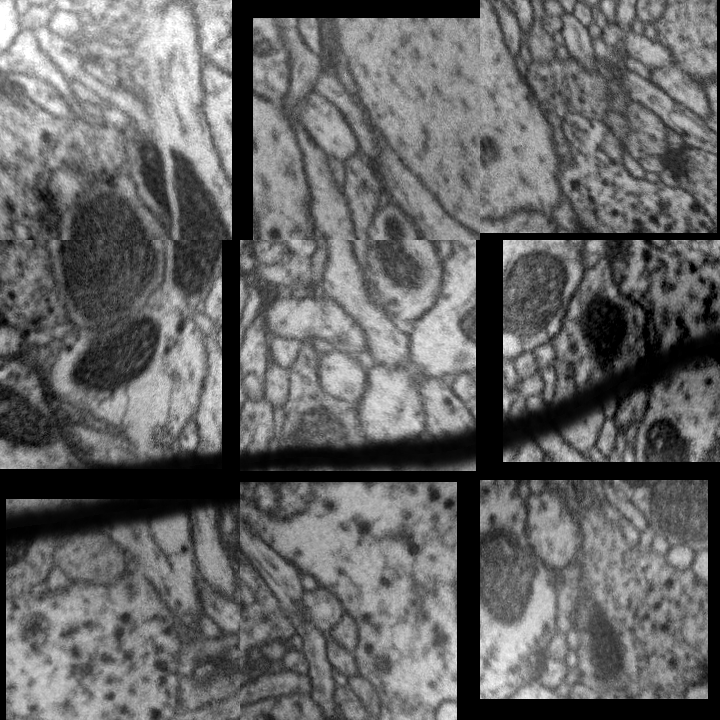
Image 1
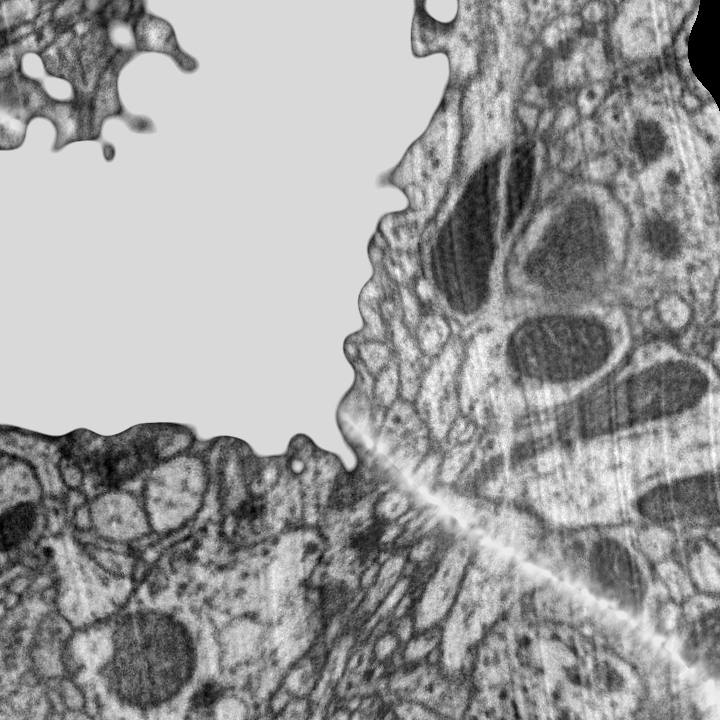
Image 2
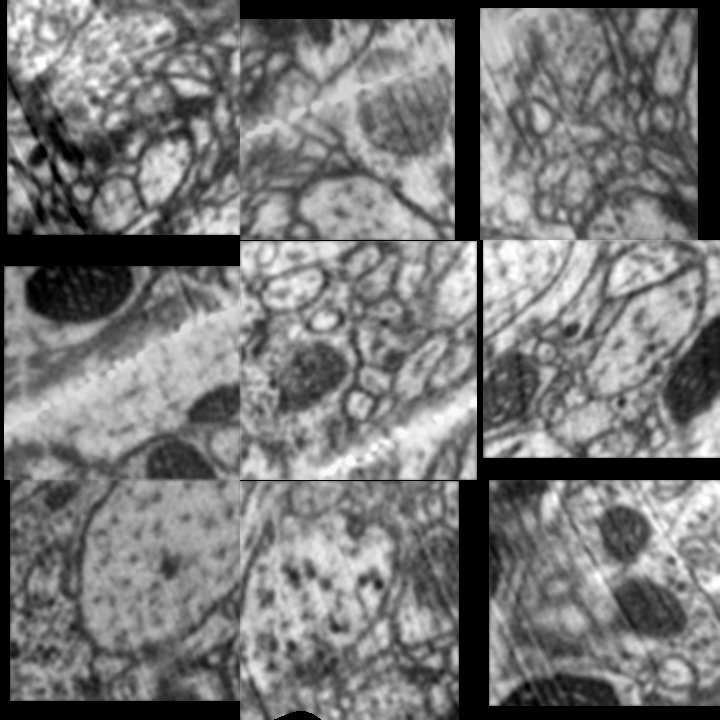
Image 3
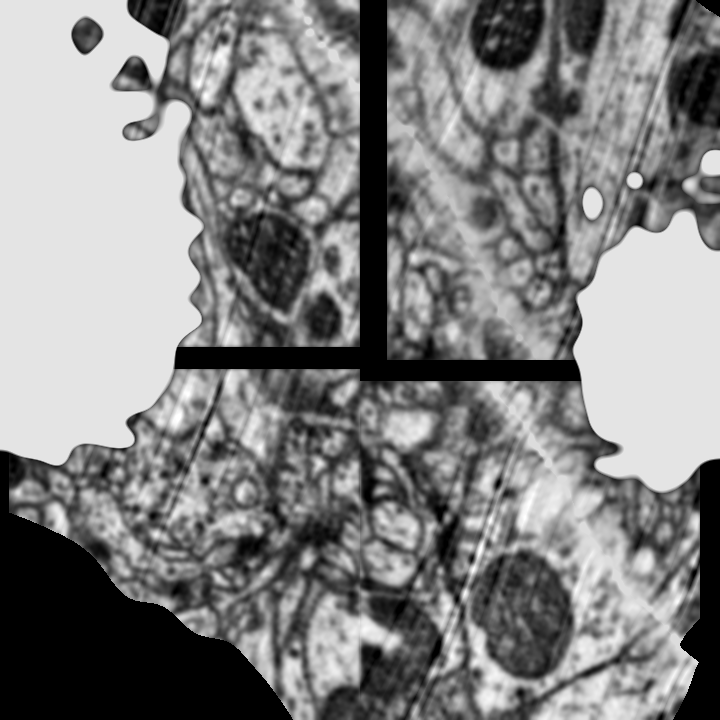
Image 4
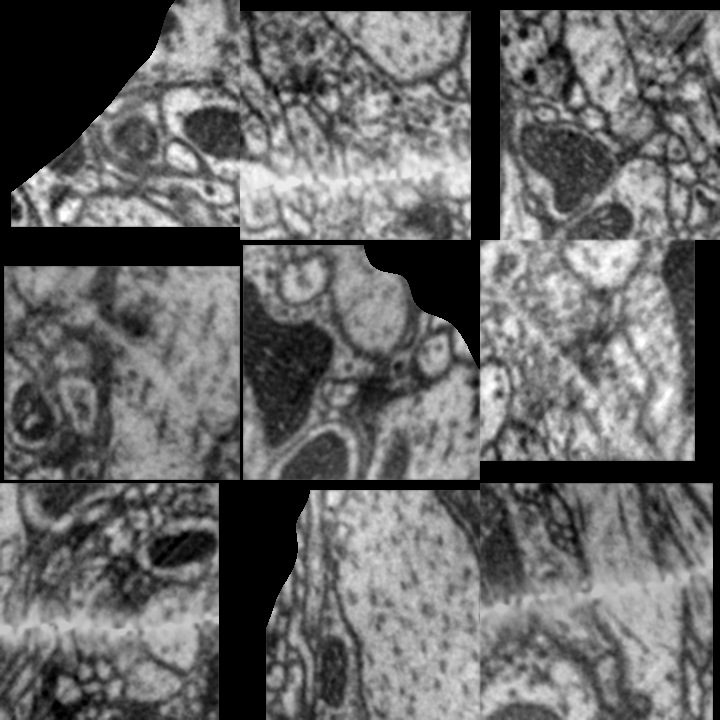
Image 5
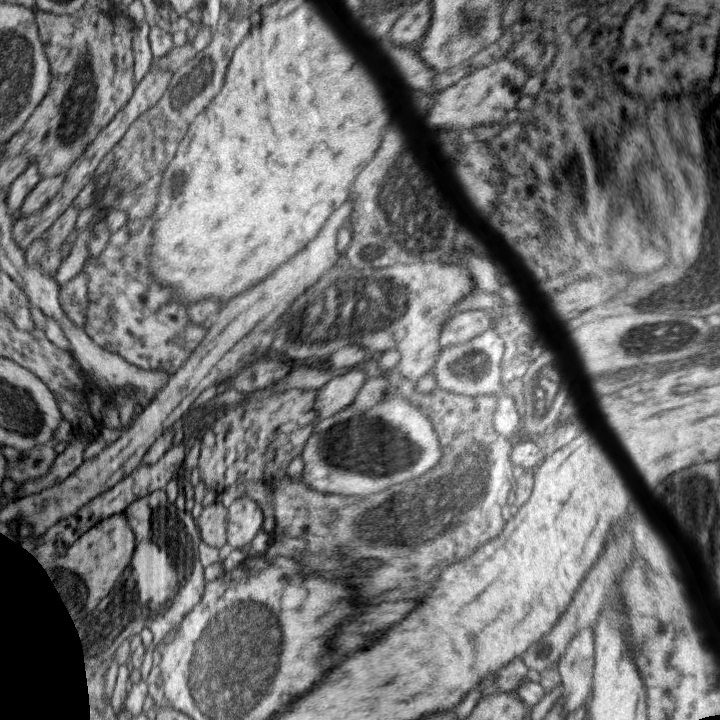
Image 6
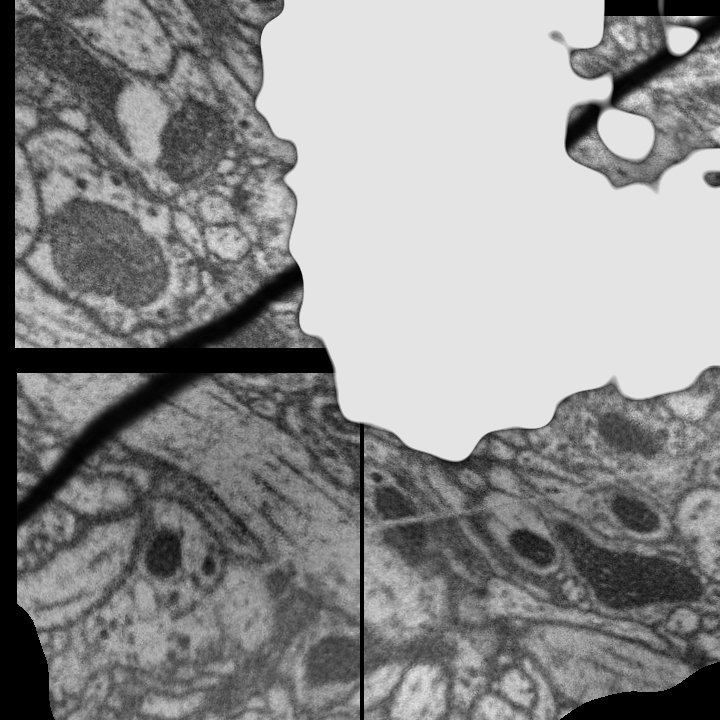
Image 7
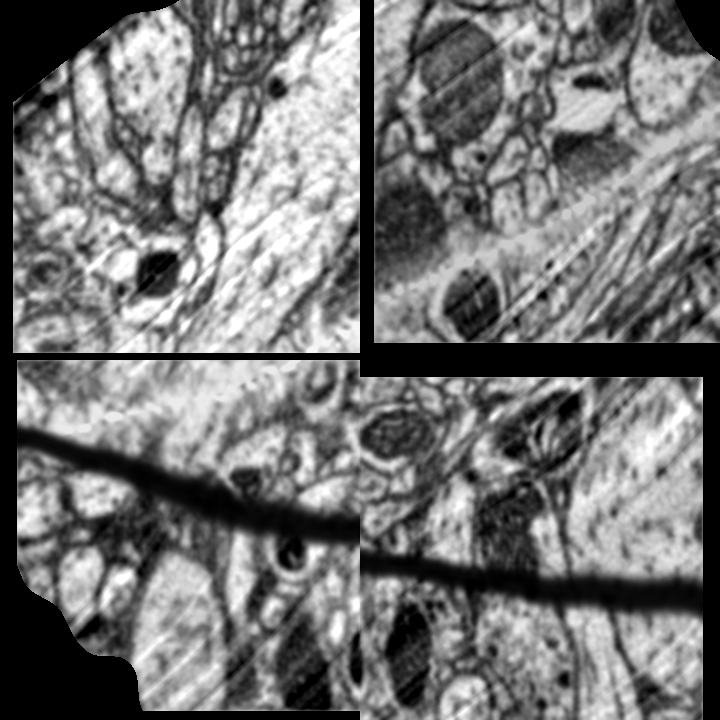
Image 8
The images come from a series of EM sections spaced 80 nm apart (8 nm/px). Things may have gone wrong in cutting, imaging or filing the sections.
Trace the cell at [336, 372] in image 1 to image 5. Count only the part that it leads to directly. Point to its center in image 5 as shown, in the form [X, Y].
[678, 198]

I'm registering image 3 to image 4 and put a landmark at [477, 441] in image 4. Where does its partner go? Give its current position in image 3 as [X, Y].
[259, 446]

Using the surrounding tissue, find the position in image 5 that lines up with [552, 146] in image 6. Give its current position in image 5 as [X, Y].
[554, 394]

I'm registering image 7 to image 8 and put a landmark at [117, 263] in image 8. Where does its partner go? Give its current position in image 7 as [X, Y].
[141, 604]

